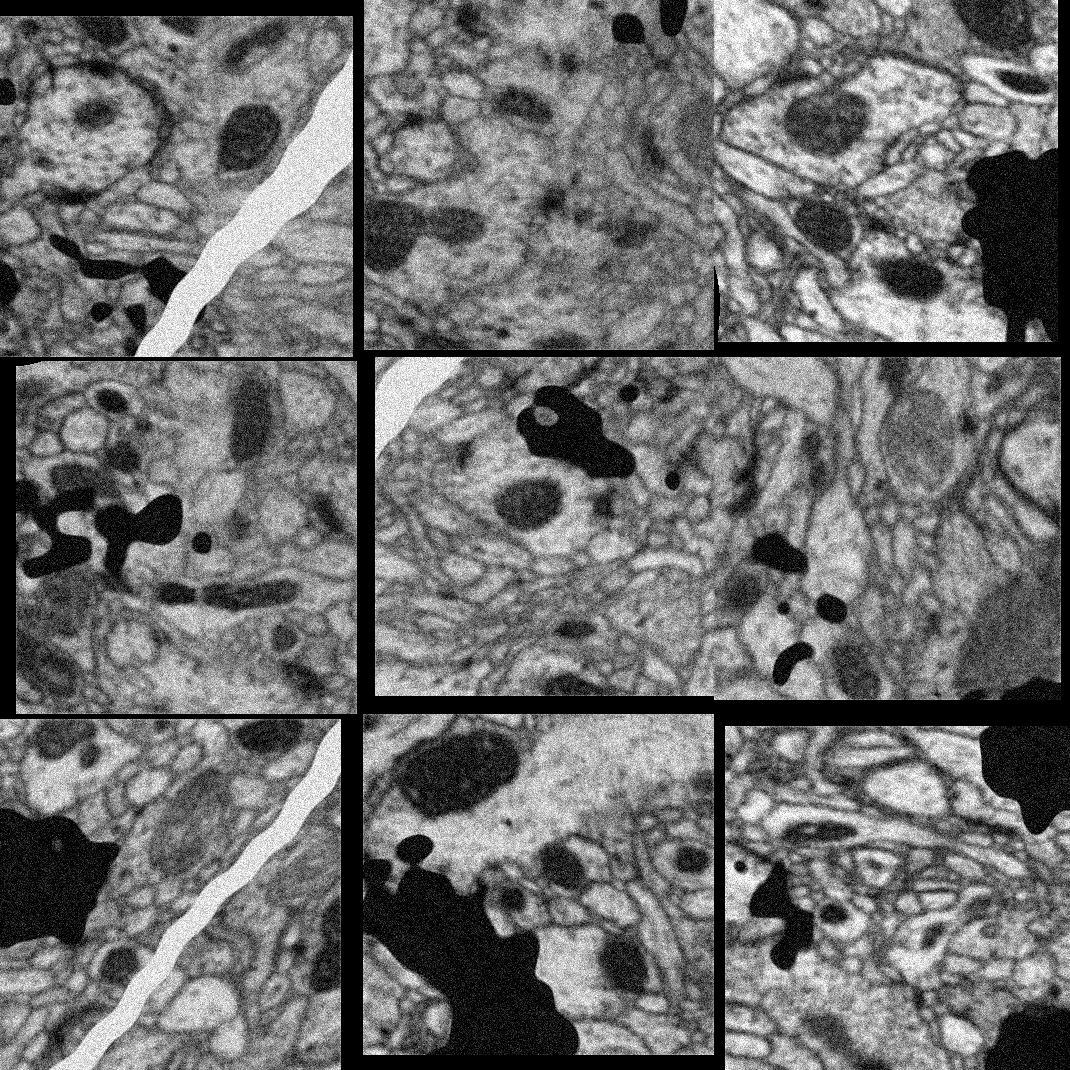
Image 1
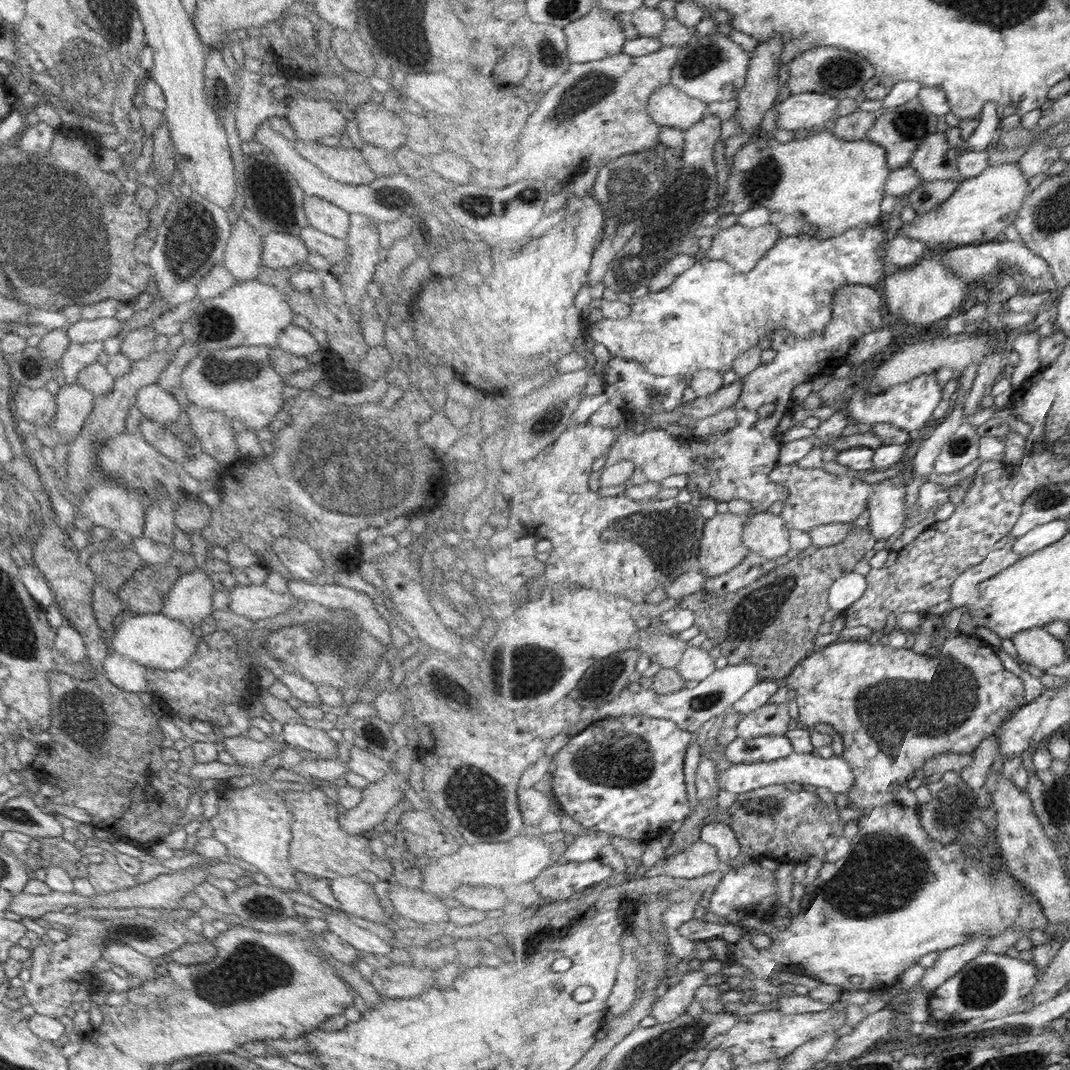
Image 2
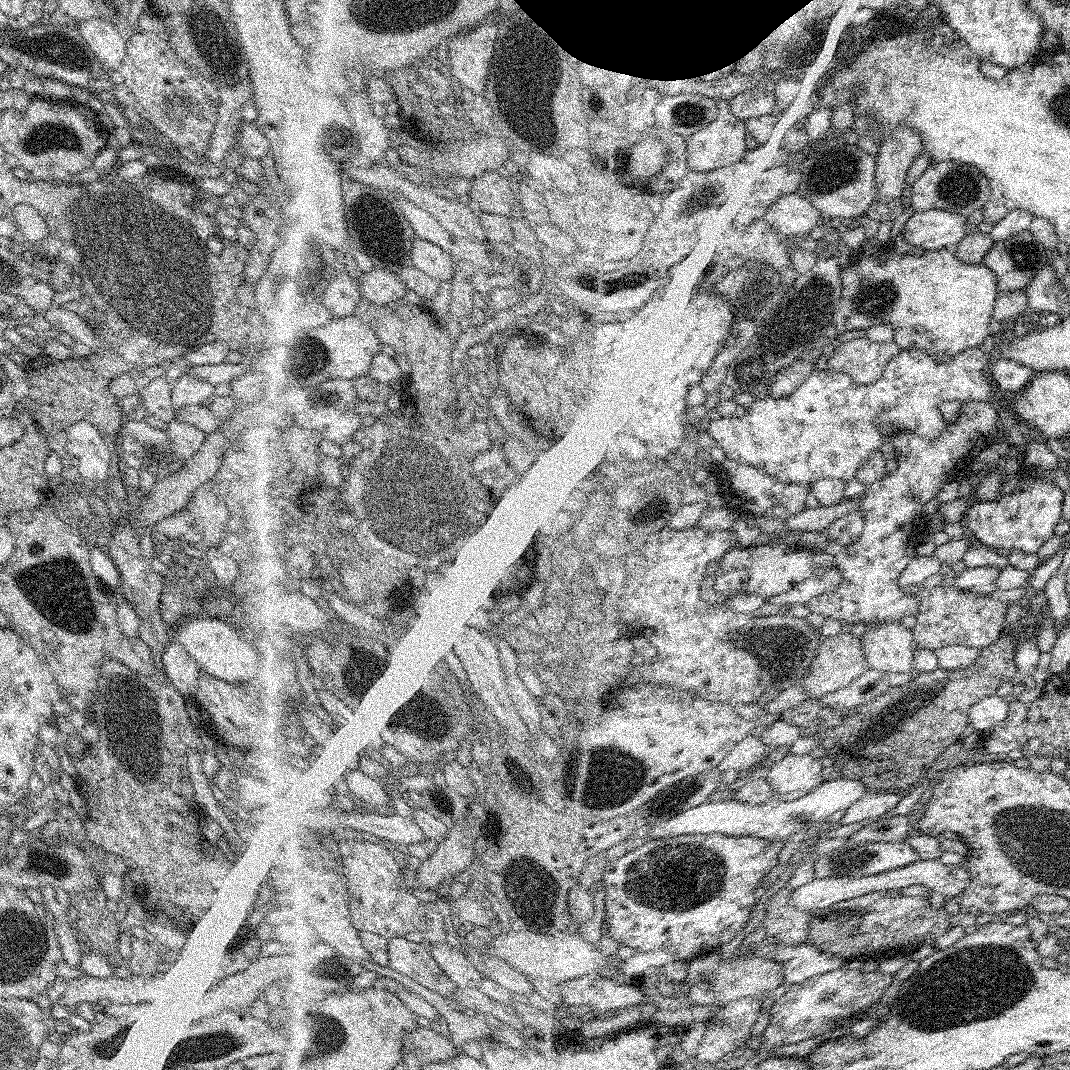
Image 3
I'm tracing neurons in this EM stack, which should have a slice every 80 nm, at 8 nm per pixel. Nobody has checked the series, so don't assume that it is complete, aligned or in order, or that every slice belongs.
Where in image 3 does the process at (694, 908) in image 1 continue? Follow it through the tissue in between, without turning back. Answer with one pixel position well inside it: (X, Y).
(793, 216)

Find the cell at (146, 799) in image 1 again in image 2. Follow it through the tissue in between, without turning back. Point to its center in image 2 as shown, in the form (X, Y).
(155, 404)

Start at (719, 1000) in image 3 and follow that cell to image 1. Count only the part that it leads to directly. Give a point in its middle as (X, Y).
(14, 228)

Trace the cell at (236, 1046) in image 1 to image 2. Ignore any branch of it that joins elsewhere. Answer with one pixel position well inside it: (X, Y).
(129, 676)

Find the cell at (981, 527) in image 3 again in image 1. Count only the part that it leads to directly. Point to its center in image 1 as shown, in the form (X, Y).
(876, 864)

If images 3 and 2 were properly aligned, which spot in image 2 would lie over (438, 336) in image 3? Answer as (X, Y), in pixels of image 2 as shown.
(344, 298)

